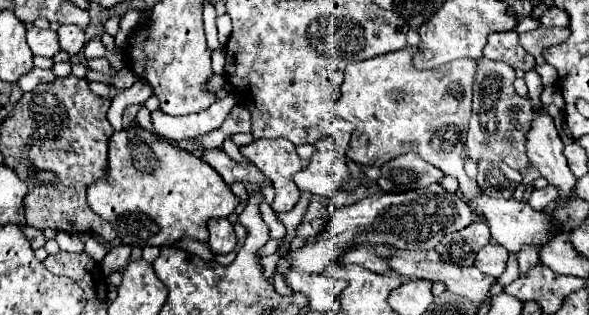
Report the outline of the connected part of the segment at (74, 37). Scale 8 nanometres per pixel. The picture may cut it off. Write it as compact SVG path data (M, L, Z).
M60 26L58 28L58 38L60 38L60 48L64 52L68 52L70 56L82 52L84 44L86 44L86 36L84 36L84 30L80 30L78 26Z

